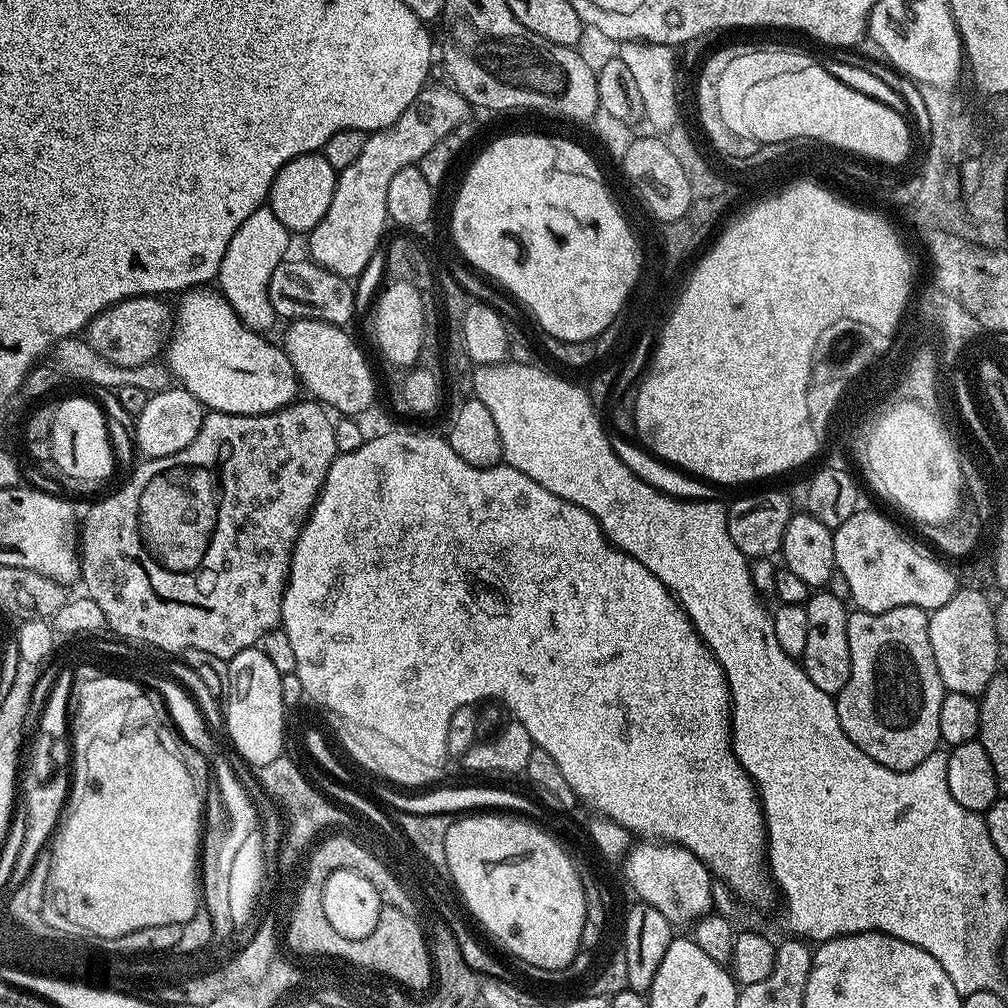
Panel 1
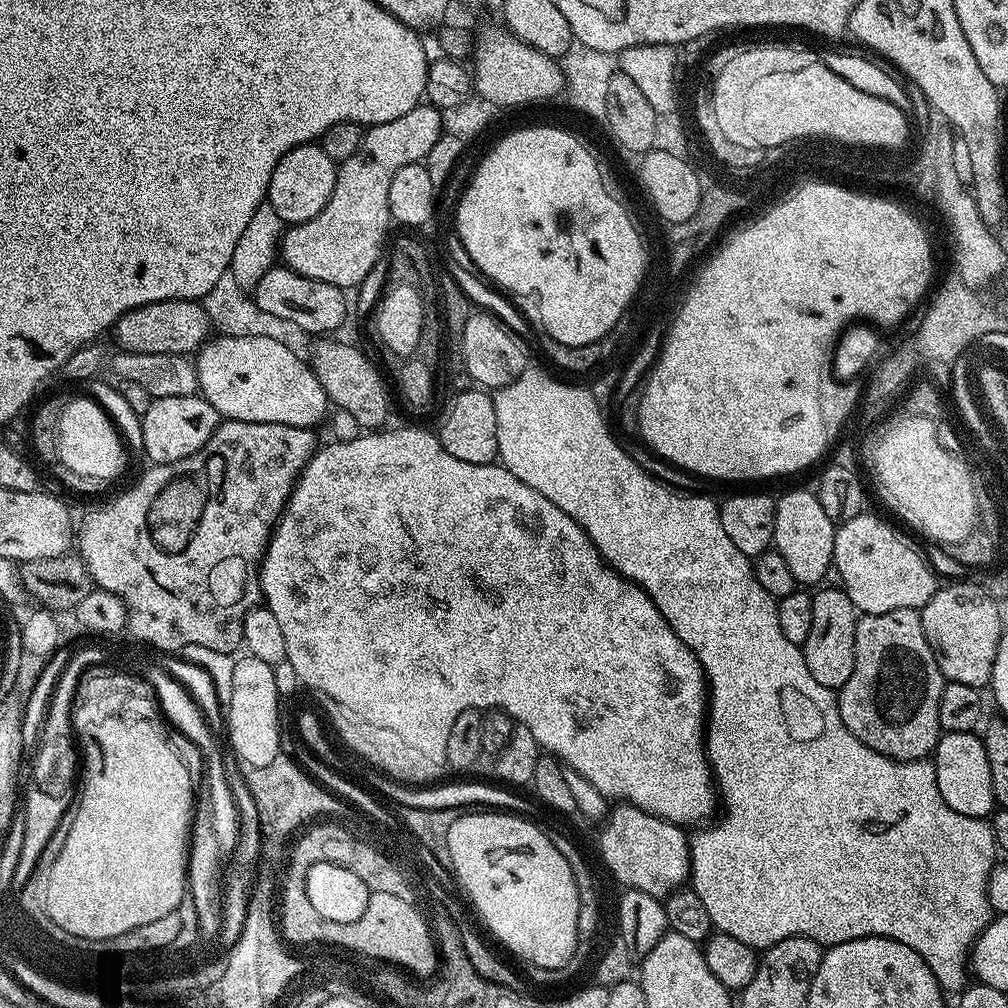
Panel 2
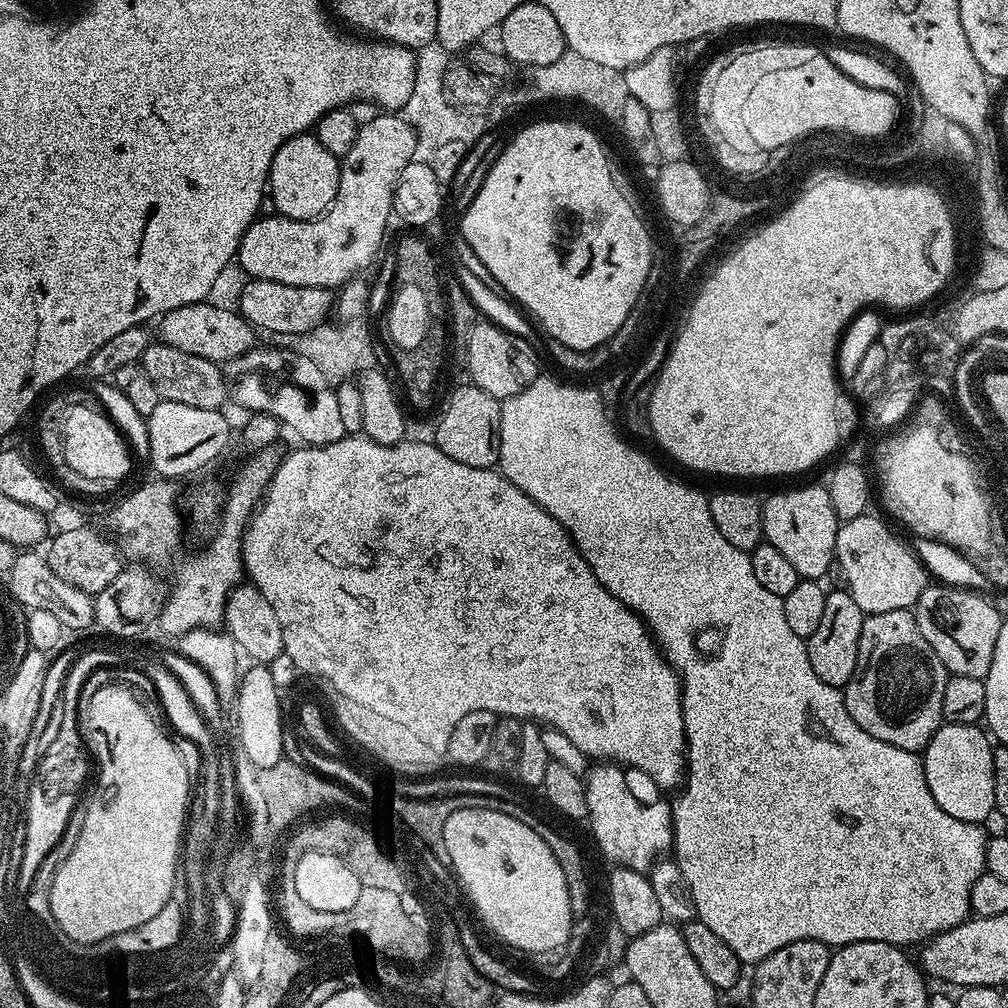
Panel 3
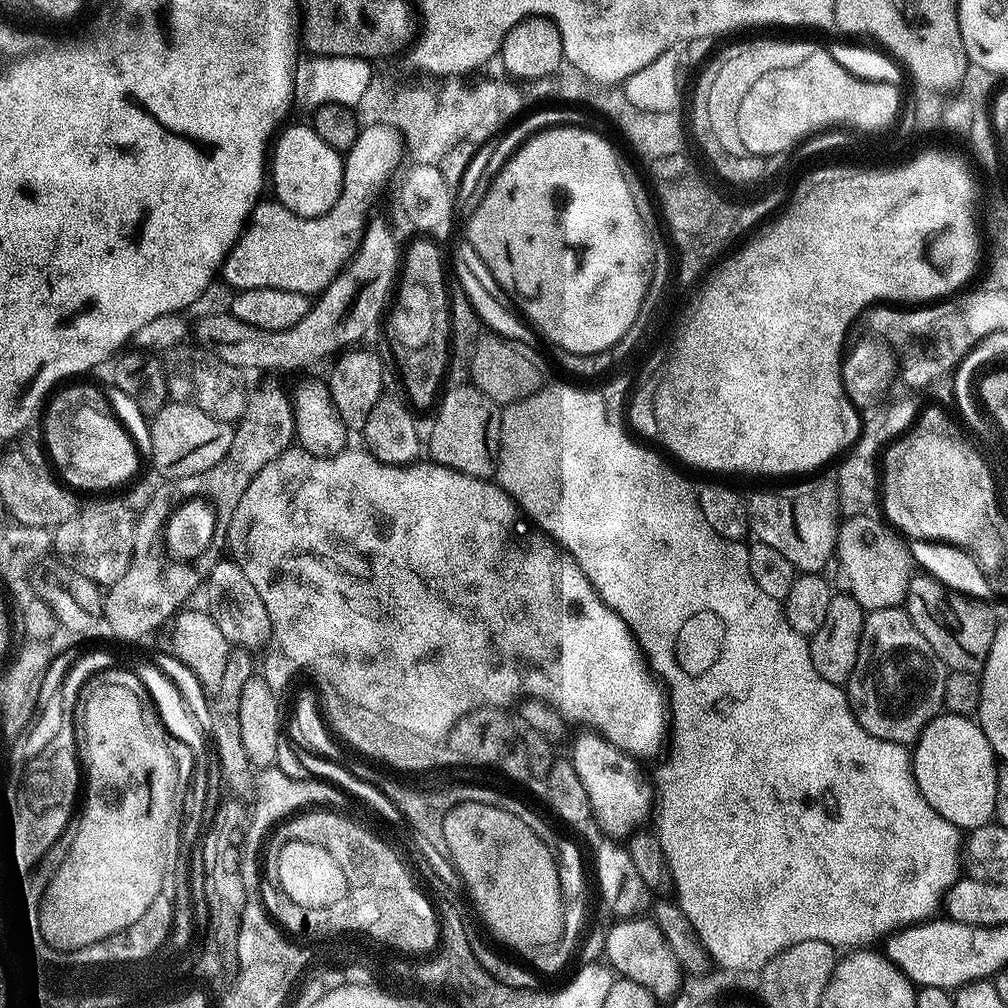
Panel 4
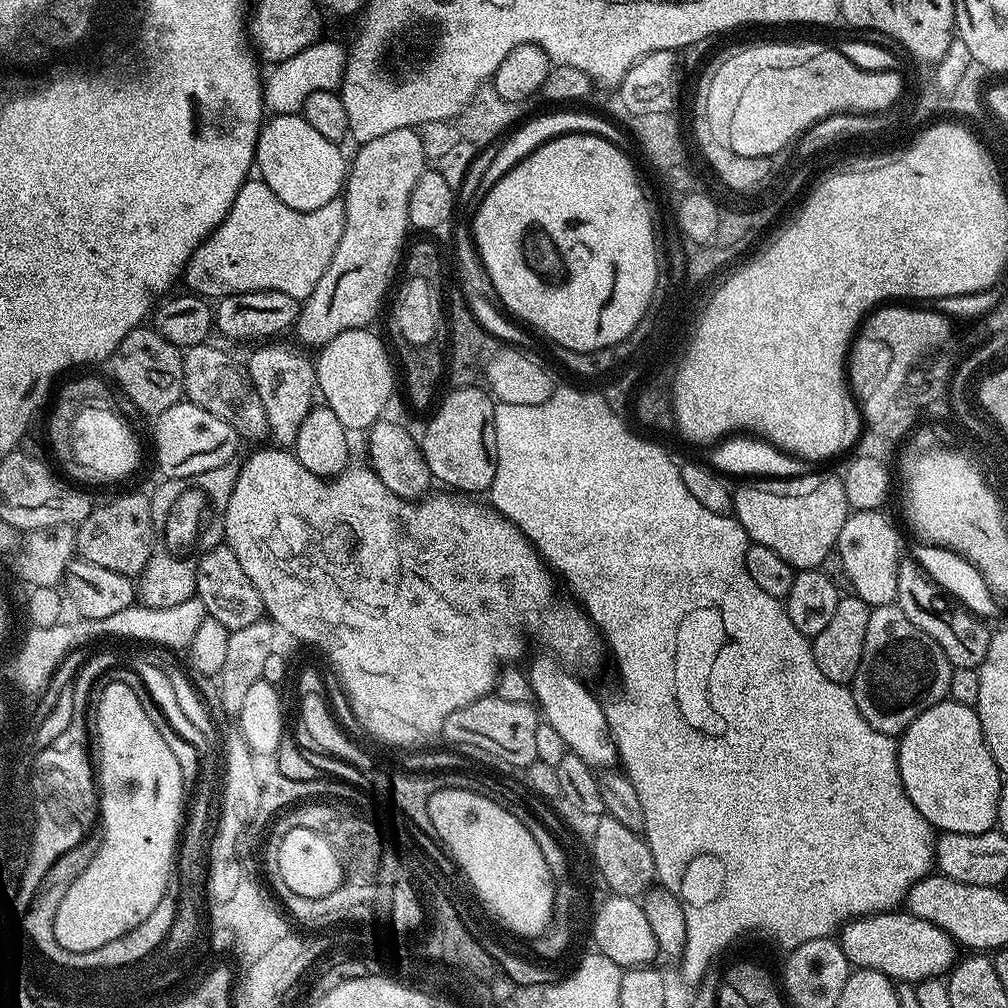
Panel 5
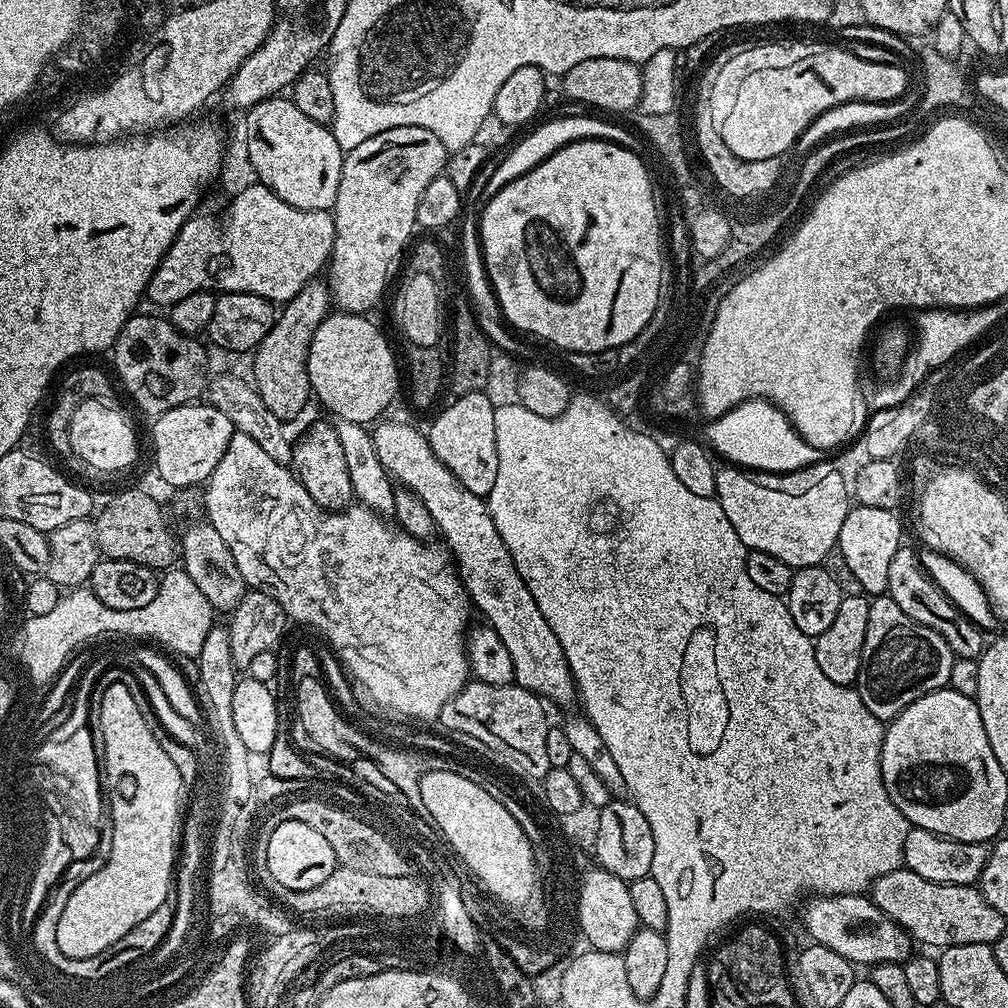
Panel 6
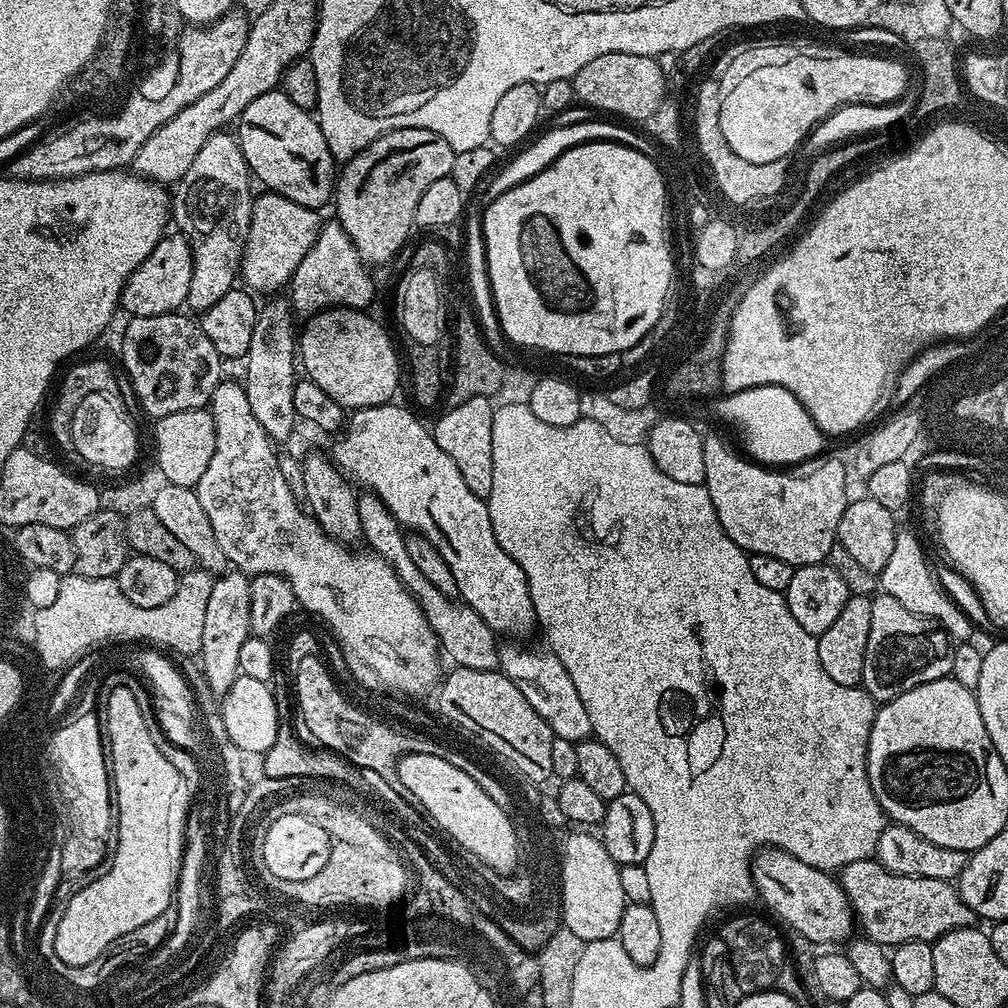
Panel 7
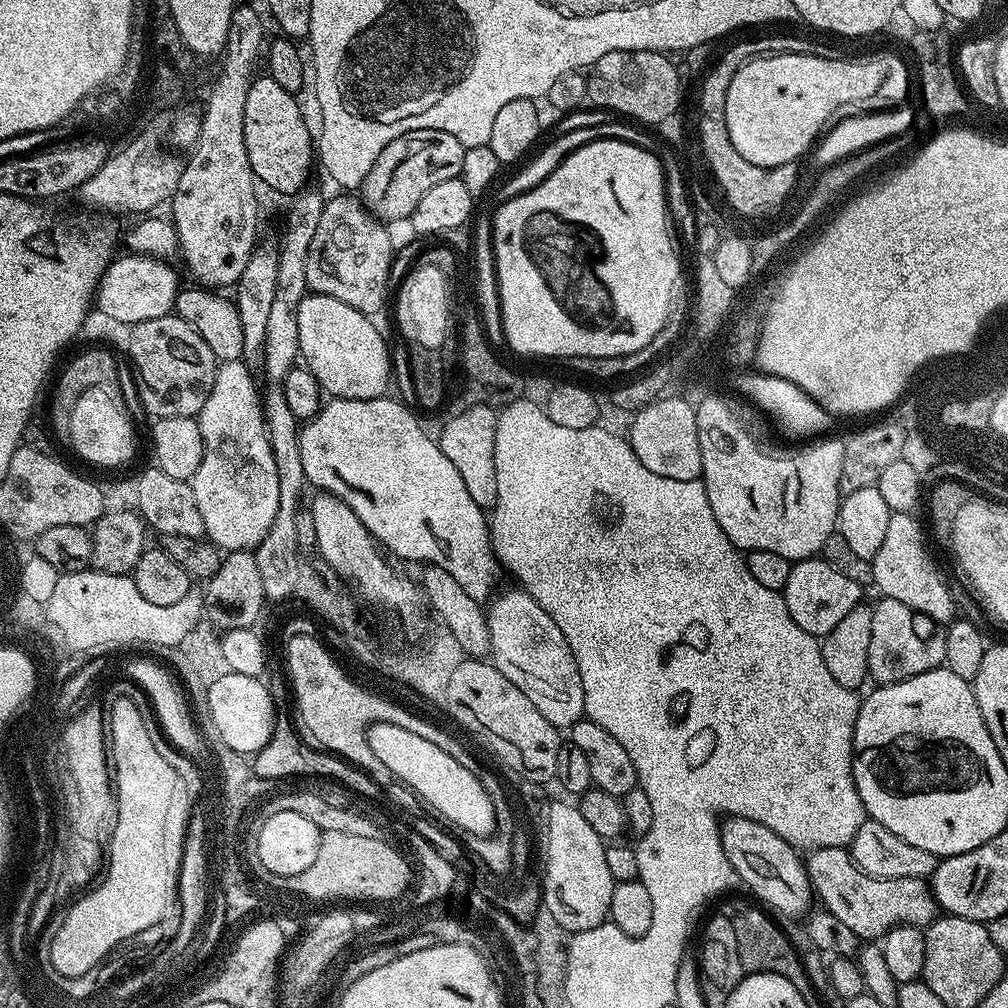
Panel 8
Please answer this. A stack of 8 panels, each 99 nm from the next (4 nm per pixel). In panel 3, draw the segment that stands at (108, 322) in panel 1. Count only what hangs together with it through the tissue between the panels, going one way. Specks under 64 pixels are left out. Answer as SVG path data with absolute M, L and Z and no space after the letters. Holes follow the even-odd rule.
M207 302L178 306L178 310L170 310L165 316L159 317L159 324L159 343L177 347L178 350L194 354L198 358L209 359L219 366L227 365L228 361L246 354L258 344L257 333L239 311L219 309Z

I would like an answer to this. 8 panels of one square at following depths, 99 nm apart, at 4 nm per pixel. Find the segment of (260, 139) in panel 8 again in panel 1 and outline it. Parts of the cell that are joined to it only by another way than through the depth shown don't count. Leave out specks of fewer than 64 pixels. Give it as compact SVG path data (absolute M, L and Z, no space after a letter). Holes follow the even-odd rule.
M307 152L286 162L282 170L278 170L268 191L266 204L292 234L307 234L314 226L318 226L318 222L322 222L326 210L330 210L337 175L324 155Z

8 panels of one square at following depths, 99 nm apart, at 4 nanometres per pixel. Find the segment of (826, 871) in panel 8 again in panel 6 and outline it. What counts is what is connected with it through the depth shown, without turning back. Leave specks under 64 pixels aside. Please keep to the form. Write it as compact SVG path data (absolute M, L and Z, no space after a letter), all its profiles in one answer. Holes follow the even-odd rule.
M901 866L898 870L894 870L890 874L886 874L882 878L878 878L874 881L870 889L870 898L878 906L878 910L882 910L894 922L898 922L898 926L902 926L904 931L912 937L917 945L929 944L930 947L936 948L932 950L943 950L950 946L970 946L971 944L992 945L995 940L1002 938L1006 934L1006 928L1004 928L1006 918L1000 914L998 910L994 910L994 906L990 906L990 902L986 902L986 898L980 893L979 887L971 884L939 884L938 882L927 881L926 878L922 878L921 875L912 872L911 869L905 866Z

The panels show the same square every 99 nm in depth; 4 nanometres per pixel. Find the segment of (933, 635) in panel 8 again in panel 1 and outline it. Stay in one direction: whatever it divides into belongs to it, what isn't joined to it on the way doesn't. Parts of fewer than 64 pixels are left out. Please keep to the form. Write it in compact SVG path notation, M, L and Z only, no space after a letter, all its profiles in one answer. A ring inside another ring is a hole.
M898 606L885 612L852 610L848 613L846 638L850 638L850 678L835 697L838 722L842 722L846 738L850 738L862 754L895 772L909 772L942 744L938 710L942 710L946 689L938 674L938 662L934 662L928 618L929 613L918 606Z

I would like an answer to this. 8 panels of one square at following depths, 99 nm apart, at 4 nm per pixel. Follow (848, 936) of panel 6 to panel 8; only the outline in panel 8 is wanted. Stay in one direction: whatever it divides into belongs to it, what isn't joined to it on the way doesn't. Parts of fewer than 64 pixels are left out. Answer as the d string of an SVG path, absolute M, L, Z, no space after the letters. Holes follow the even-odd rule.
M732 814L721 823L720 841L732 863L732 869L736 871L739 883L745 884L761 900L757 900L761 905L767 906L773 913L781 912L784 916L801 915L800 917L813 907L814 891L808 877L807 863L802 859L801 853L787 844L781 836L774 834L774 830L750 818Z

